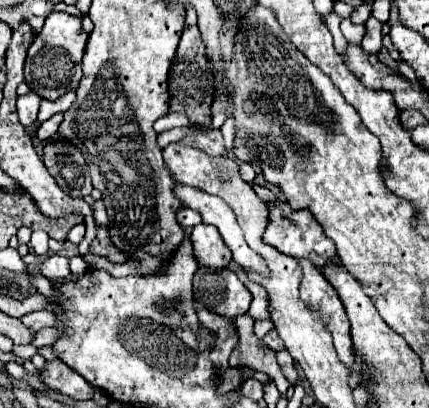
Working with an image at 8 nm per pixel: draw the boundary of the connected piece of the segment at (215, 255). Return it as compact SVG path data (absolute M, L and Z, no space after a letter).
M196 225L192 229L190 235L192 247L196 251L196 261L204 267L212 267L212 269L224 269L228 267L228 247L222 241L222 237L218 235L218 229L212 225Z

